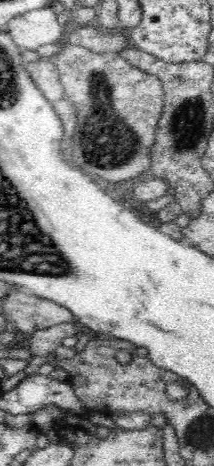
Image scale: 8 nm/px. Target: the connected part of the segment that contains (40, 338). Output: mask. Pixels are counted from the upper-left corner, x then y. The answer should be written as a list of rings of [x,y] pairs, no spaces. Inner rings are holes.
[[[62,323],[31,333],[27,346],[29,346],[32,358],[24,374],[36,375],[38,368],[48,363],[48,354],[55,354],[56,348],[68,336],[76,336],[73,323]]]

